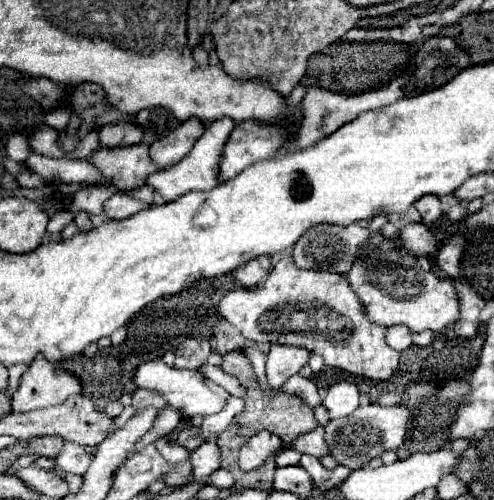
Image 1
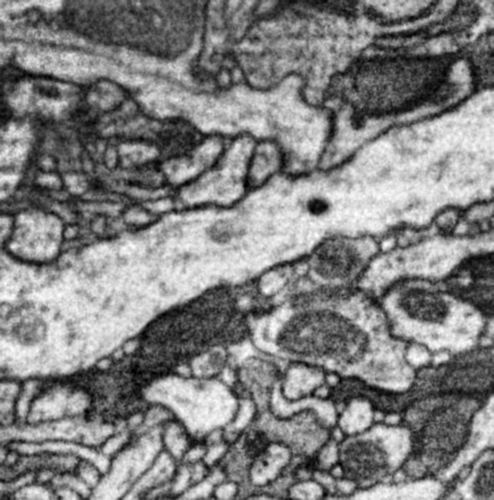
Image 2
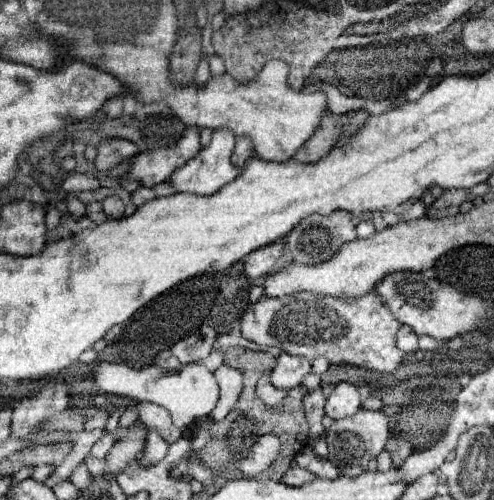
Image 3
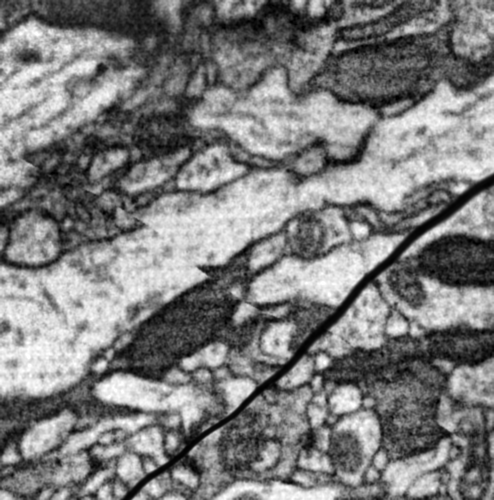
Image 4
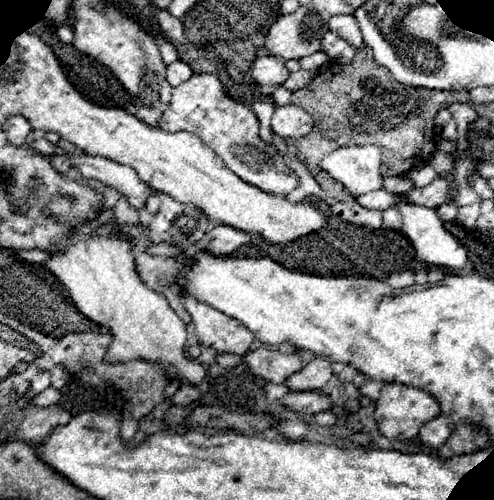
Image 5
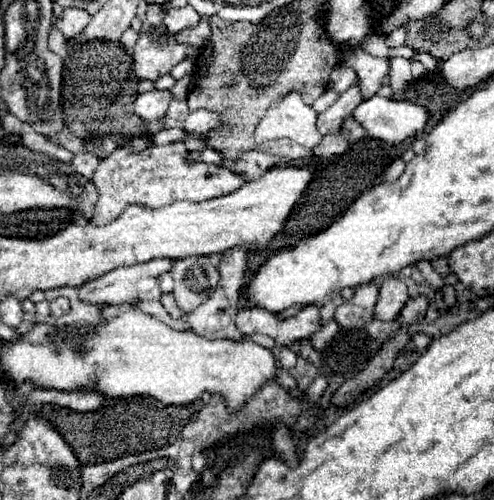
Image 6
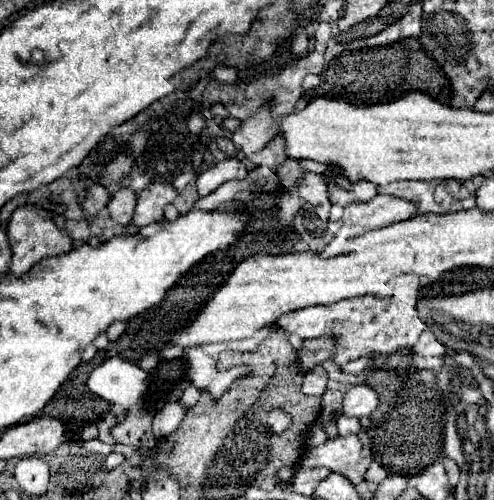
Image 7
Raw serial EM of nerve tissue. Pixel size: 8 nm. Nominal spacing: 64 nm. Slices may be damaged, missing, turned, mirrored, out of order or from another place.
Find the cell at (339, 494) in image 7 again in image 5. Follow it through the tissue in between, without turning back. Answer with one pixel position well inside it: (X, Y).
(349, 28)

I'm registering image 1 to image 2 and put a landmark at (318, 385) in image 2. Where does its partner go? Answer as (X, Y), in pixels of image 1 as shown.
(303, 370)

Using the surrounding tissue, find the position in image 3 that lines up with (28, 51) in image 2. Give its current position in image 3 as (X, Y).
(6, 43)

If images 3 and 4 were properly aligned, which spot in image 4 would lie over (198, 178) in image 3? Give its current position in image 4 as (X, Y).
(195, 178)

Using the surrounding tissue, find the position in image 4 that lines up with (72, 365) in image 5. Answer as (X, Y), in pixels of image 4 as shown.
(302, 50)

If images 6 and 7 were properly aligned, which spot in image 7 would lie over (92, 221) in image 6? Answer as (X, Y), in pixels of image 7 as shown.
(409, 277)

